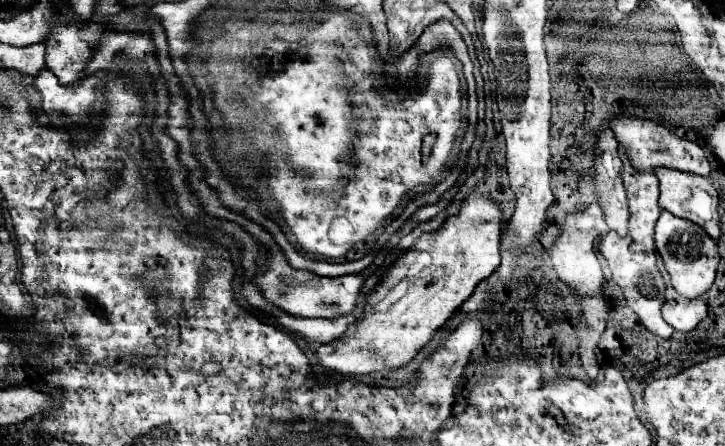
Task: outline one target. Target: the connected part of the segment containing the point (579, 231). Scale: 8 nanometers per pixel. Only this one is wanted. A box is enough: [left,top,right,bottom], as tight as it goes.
[550,215,604,297]

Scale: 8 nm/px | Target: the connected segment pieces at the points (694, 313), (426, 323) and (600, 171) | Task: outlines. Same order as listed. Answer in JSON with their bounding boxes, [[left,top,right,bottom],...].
[[662,295,708,331],[316,195,502,375],[594,149,628,235]]

